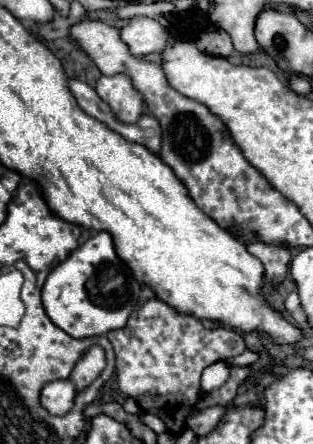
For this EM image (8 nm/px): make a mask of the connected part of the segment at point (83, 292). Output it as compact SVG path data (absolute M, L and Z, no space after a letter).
M106 232L86 240L64 262L52 268L42 288L42 304L48 318L72 338L100 336L124 328L134 302L130 270L116 256L112 238Z

